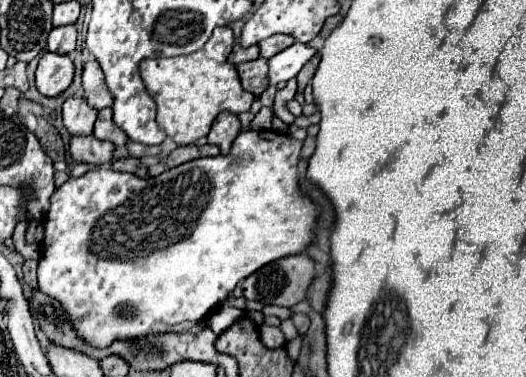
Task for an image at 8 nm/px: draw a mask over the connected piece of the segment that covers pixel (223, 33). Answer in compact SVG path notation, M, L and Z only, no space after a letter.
M217 27L205 47L191 55L141 61L141 79L147 93L157 105L157 123L177 145L193 145L195 141L205 137L213 119L221 111L239 115L251 109L255 97L241 87L235 67L227 63L233 45L233 31L229 27Z

